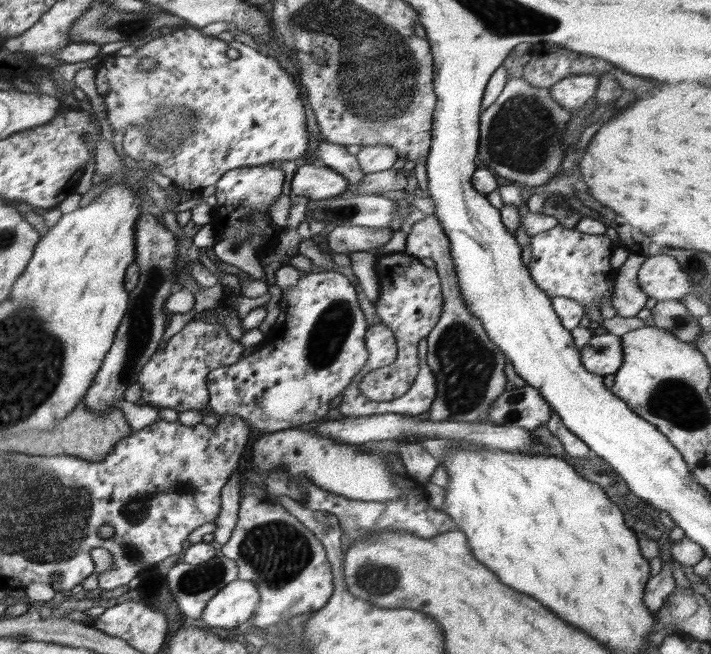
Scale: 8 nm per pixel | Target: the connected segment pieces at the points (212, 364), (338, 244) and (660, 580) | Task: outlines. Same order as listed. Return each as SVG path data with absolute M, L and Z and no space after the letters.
M191 320L178 334L166 342L163 350L157 350L139 371L138 382L142 386L142 404L154 408L173 408L178 412L188 409L201 413L209 409L209 392L206 380L208 374L221 367L230 367L240 362L244 347L242 342L233 340L224 325Z
M335 226L328 234L327 241L330 250L335 253L369 251L390 242L394 230L391 227Z
M664 561L662 570L659 574L648 579L646 583L646 589L644 589L644 607L653 615L657 614L662 610L664 601L668 599L668 595L674 592L676 587L673 577L673 566L672 562Z

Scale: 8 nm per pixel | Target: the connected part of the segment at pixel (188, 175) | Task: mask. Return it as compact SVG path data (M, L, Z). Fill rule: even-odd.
M194 26L176 30L172 34L160 36L156 40L152 39L146 44L142 44L140 48L136 48L136 52L130 56L120 56L118 54L109 54L99 61L95 66L95 84L98 94L104 96L104 104L106 105L106 122L110 124L110 128L116 131L125 131L123 136L122 148L134 160L146 160L153 162L160 169L160 173L171 178L172 182L180 189L189 191L198 191L210 186L216 185L223 174L229 170L247 166L268 165L276 161L296 160L307 154L309 132L306 125L306 114L304 113L304 102L300 98L300 88L296 85L294 78L284 69L276 58L267 55L266 52L253 49L237 40L224 42L212 36L203 35ZM236 48L239 50L240 56L234 60L226 56L226 50ZM142 58L154 58L156 67L150 71L142 71L138 69L138 62Z

